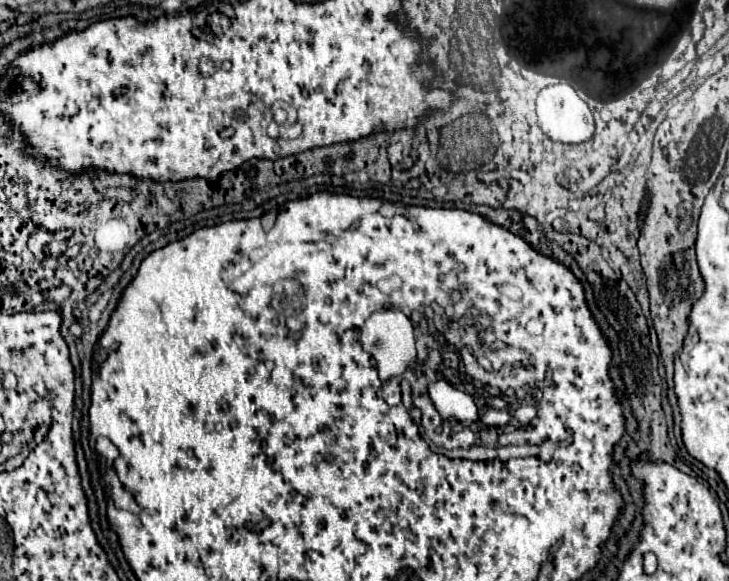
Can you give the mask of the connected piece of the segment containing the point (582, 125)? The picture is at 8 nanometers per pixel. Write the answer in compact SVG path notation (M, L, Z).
M554 84L546 86L536 100L536 112L538 112L538 124L542 132L552 142L562 144L580 144L592 138L594 134L594 118L588 108L588 104L576 94L576 90L570 84Z

